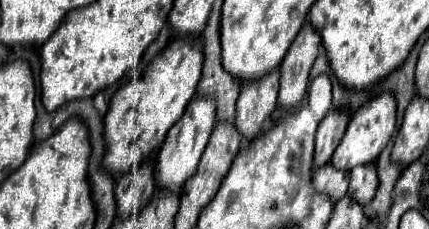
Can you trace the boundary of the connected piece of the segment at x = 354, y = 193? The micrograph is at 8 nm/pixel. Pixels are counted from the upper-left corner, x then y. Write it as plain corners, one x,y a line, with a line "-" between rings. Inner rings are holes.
365,164
365,166
357,166
355,170
351,170
349,194
359,204
371,202
377,188
379,188
379,176
377,176
375,164

